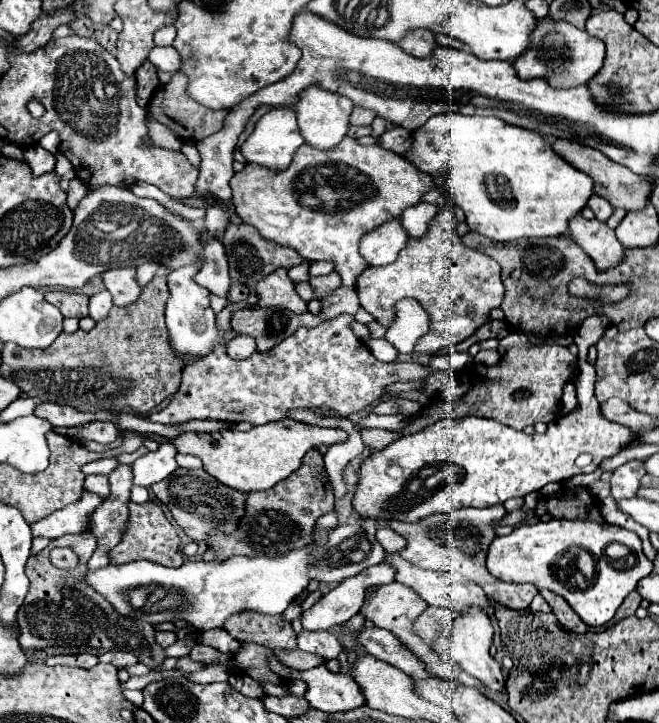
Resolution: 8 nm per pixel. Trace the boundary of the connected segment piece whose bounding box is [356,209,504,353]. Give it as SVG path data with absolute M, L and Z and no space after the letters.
M450 209L438 211L432 219L428 233L418 241L408 241L396 263L384 267L366 267L356 281L360 305L376 317L378 323L388 327L394 319L394 303L400 297L414 297L430 313L430 333L424 335L416 351L438 353L456 347L468 339L480 325L488 321L488 313L500 307L504 287L500 267L494 259L468 249L456 233L456 217Z

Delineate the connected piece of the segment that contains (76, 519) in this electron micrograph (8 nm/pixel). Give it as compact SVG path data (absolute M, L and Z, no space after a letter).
M84 489L82 497L78 503L66 505L64 509L58 509L56 513L44 517L42 521L32 525L32 535L34 537L48 537L48 539L56 539L62 537L66 533L84 533L86 529L86 515L90 511L94 511L96 507L102 504L104 499L98 495L94 495L92 491Z

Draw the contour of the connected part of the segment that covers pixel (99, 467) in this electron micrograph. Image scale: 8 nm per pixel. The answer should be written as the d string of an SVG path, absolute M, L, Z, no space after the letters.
M98 459L98 461L94 461L94 463L84 465L84 467L82 467L82 473L86 473L86 475L94 475L94 473L104 473L104 475L108 475L116 465L118 465L116 459Z

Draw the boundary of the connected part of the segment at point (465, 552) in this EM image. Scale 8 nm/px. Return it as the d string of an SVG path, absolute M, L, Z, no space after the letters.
M504 505L486 507L486 509L466 507L466 509L446 513L446 515L428 515L426 519L420 519L418 523L390 521L388 527L406 539L406 547L398 555L410 561L412 565L430 569L430 571L442 571L442 573L456 571L472 579L474 583L478 583L492 603L500 603L510 609L526 609L532 597L538 593L538 589L530 583L526 585L504 583L500 579L494 579L486 569L486 551L492 539L496 537L496 521L500 521L504 515L506 515Z

